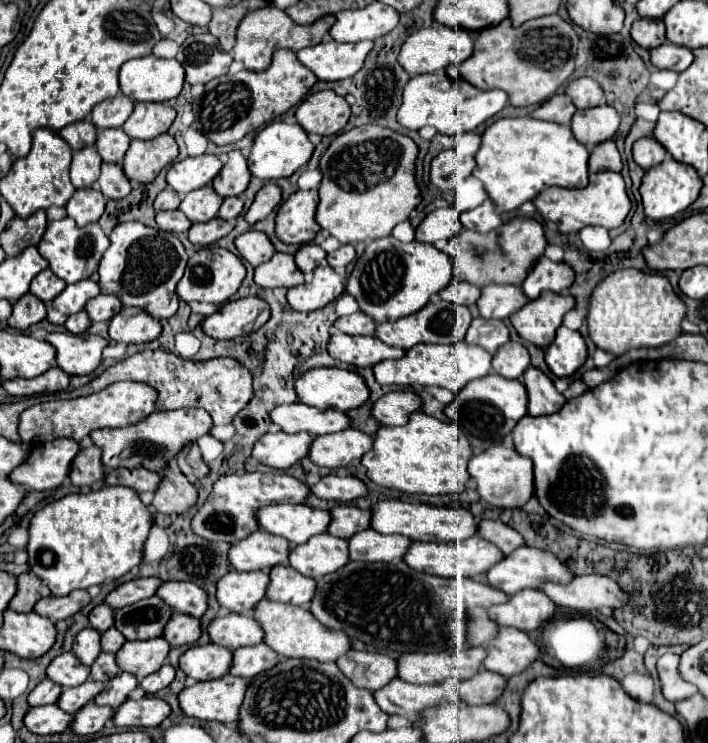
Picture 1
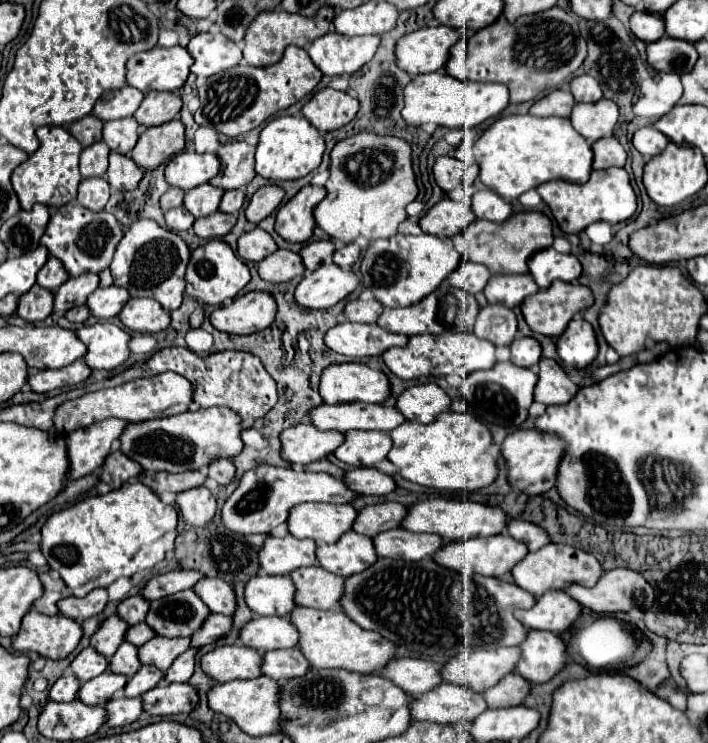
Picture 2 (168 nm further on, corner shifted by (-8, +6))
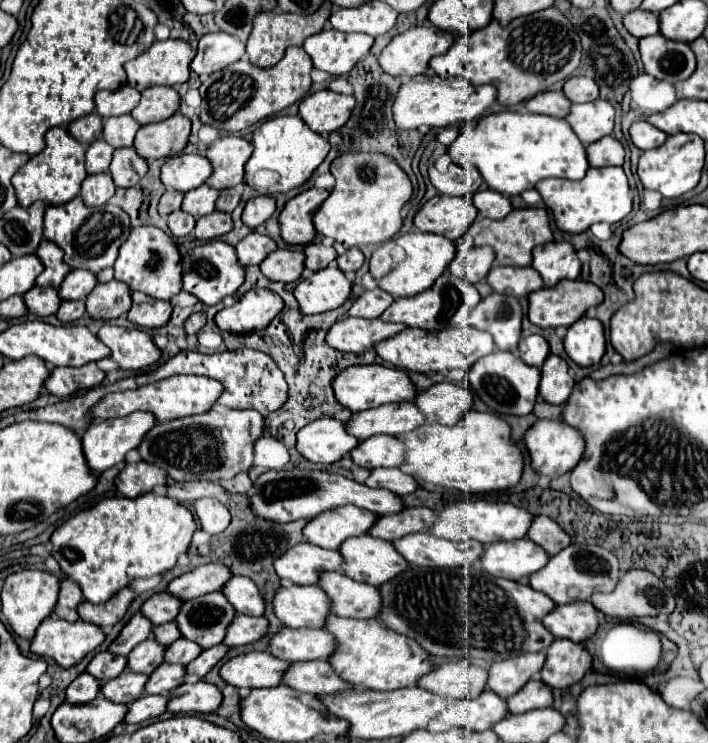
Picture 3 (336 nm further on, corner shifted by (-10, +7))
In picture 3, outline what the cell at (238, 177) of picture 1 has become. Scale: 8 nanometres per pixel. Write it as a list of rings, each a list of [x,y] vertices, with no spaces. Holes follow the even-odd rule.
[[[220,137],[210,147],[206,157],[214,171],[206,185],[214,189],[228,189],[244,179],[244,165],[252,155],[252,143],[242,137]]]

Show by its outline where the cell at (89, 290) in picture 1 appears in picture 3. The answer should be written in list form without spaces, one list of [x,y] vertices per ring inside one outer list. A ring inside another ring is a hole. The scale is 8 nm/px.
[[[72,269],[62,285],[58,287],[58,293],[64,301],[72,301],[72,299],[84,299],[94,287],[96,287],[96,275],[86,271],[86,269]]]

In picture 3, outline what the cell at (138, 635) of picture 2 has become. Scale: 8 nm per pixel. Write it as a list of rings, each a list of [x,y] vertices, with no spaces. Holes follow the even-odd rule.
[[[172,621],[154,627],[154,639],[156,639],[156,641],[162,641],[162,645],[170,645],[170,643],[176,641],[178,637],[182,637],[182,635],[180,635],[176,623],[172,623]]]

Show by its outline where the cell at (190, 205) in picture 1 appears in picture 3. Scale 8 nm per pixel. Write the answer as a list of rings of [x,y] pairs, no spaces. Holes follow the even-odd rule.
[[[200,185],[198,189],[192,189],[184,195],[182,201],[182,211],[190,213],[192,217],[202,217],[208,215],[216,209],[216,199],[218,199],[218,189],[210,189],[208,185]]]

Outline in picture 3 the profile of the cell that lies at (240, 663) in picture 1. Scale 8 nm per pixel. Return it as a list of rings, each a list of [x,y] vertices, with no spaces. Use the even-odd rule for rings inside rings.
[[[296,661],[290,663],[290,669],[282,675],[284,685],[298,689],[310,695],[338,693],[348,689],[348,683],[342,681],[326,661]]]

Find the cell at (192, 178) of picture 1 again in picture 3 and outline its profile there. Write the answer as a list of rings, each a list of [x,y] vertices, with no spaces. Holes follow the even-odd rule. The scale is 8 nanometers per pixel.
[[[182,153],[178,157],[168,159],[162,165],[162,183],[166,189],[176,189],[176,191],[190,191],[200,187],[212,173],[212,165],[208,157],[204,155],[188,155]]]

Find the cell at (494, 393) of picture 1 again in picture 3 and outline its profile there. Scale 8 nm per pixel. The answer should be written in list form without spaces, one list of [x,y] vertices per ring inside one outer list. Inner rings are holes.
[[[494,351],[472,365],[468,371],[472,391],[496,413],[496,415],[528,415],[534,409],[540,369],[526,365],[518,355],[510,351]]]

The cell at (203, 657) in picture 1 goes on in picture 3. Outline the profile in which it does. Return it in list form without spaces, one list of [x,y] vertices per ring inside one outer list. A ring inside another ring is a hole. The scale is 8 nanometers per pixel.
[[[250,651],[228,659],[220,667],[220,677],[242,689],[276,687],[282,683],[282,673],[288,669],[288,665],[288,661],[282,661],[266,651]]]

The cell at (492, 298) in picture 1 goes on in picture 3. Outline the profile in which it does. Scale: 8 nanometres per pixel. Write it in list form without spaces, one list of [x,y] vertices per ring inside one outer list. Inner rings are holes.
[[[492,267],[486,281],[494,293],[510,293],[518,299],[544,285],[540,273],[532,267]]]

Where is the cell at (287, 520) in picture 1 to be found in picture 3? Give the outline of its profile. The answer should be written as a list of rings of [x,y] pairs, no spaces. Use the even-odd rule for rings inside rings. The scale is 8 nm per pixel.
[[[342,505],[310,519],[306,523],[304,537],[322,549],[338,549],[344,539],[364,535],[374,521],[376,513],[360,509],[356,505]]]

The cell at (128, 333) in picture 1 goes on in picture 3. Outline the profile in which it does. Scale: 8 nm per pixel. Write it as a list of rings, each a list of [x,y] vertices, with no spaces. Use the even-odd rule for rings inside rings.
[[[132,291],[132,307],[128,311],[128,321],[144,329],[160,329],[170,321],[172,305],[168,301],[158,301],[146,293]]]

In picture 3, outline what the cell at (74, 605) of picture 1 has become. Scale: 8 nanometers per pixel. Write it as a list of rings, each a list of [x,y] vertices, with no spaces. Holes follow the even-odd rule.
[[[122,589],[122,593],[118,593],[118,597],[112,597],[110,601],[106,601],[106,605],[92,605],[88,601],[82,601],[82,605],[78,605],[78,617],[88,623],[94,623],[98,627],[112,627],[114,623],[118,623],[124,617],[124,613],[134,597],[136,595],[130,589]]]

